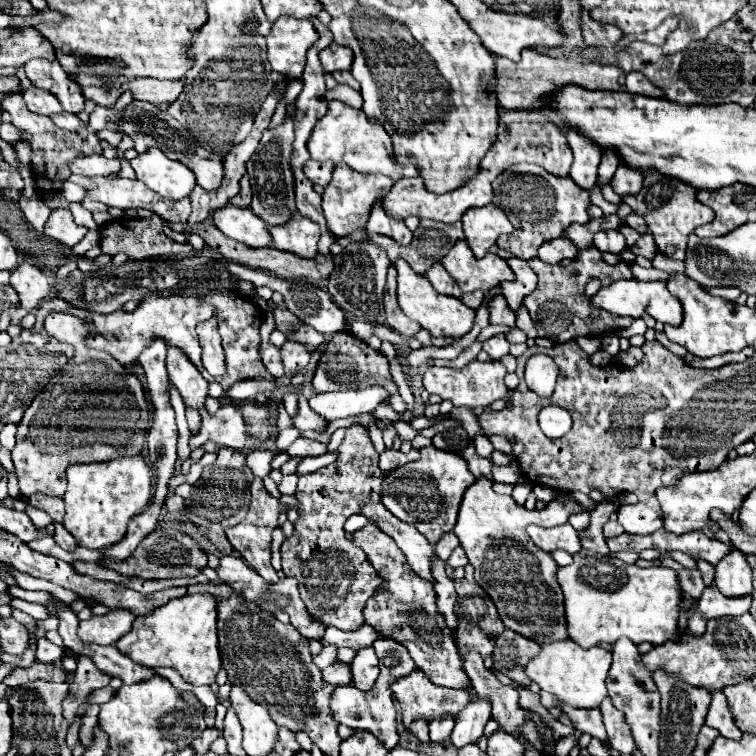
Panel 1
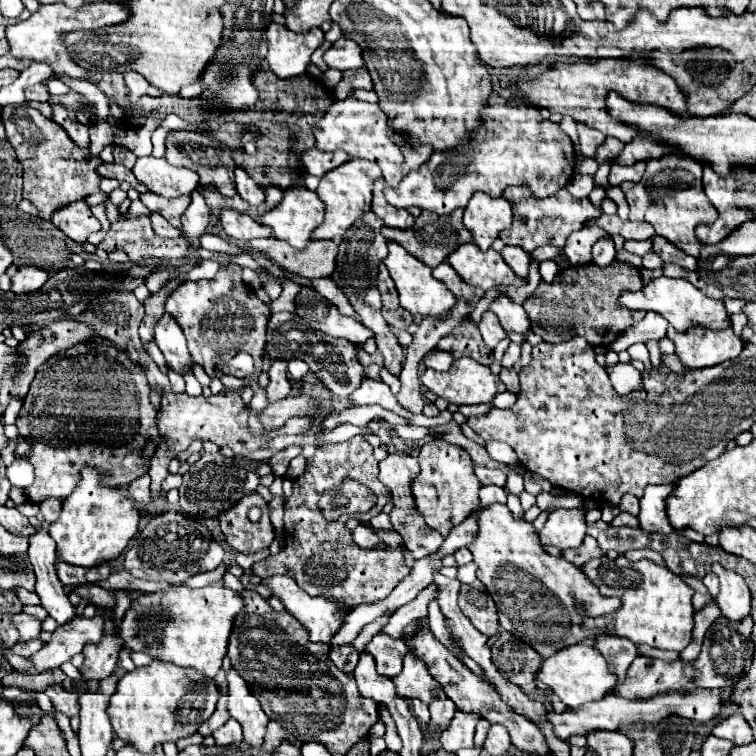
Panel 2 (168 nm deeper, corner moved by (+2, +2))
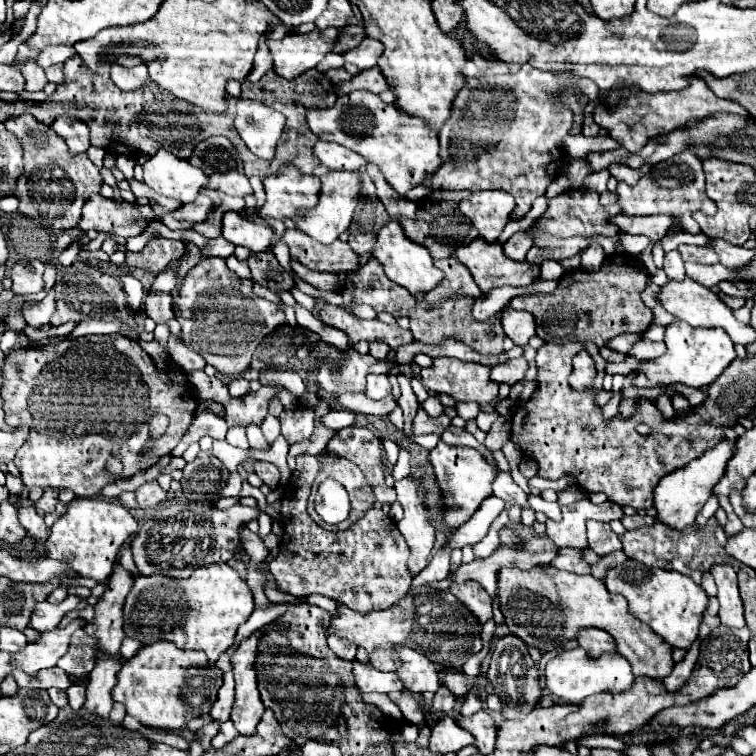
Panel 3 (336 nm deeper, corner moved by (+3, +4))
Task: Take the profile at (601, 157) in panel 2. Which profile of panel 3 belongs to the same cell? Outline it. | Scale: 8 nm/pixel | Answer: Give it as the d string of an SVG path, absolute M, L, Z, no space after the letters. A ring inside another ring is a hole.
M569 134L563 142L565 152L571 158L585 158L587 152L599 152L599 150L613 150L617 148L617 142L609 140L609 136L603 138L587 138L583 134Z

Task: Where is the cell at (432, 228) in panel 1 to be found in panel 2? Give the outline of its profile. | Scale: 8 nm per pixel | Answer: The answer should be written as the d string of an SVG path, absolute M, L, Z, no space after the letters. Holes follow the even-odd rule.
M460 208L454 210L452 214L446 214L446 216L438 216L438 214L432 214L432 212L420 214L420 218L418 218L418 238L416 238L414 230L394 230L394 228L388 228L388 226L382 228L382 236L388 242L398 242L410 254L414 254L418 260L426 262L430 268L444 262L448 258L448 254L454 252L460 244L472 242L472 234L462 224L462 210Z

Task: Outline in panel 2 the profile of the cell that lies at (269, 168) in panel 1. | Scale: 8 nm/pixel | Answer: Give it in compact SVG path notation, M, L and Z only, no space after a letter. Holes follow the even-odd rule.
M264 186L262 188L266 200L264 200L264 208L266 210L274 210L274 206L278 206L282 202L282 194L284 190L282 188L276 188L276 186Z

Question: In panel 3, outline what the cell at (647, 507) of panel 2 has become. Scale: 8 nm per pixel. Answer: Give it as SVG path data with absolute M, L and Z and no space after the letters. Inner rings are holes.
M723 438L719 444L715 444L707 452L703 452L699 458L695 458L687 466L661 478L661 482L657 484L657 488L653 492L655 494L657 520L661 520L663 524L667 524L675 530L683 530L687 524L693 524L697 512L703 508L703 504L713 494L713 484L717 484L717 480L723 476L725 462L729 462L733 458L733 452L735 452L735 442Z

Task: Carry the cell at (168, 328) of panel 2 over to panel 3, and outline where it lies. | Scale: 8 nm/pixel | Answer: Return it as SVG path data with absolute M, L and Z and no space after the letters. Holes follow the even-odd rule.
M149 292L145 300L145 314L155 322L167 324L175 318L173 314L173 300L169 292Z

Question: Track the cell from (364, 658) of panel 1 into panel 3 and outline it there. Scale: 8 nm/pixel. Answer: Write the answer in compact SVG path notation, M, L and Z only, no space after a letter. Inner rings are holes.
M353 660L355 684L361 692L393 692L403 690L403 684L395 672L381 672L371 664L361 664Z

